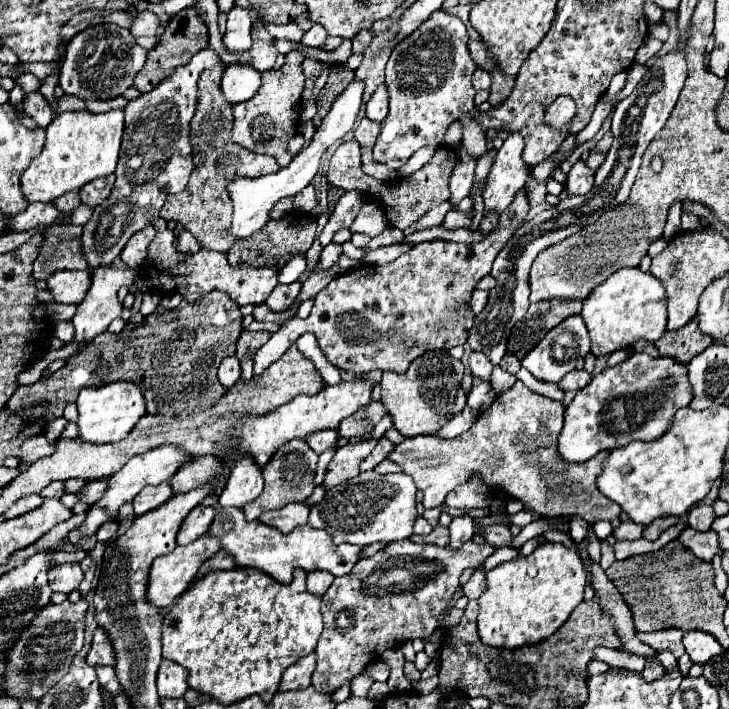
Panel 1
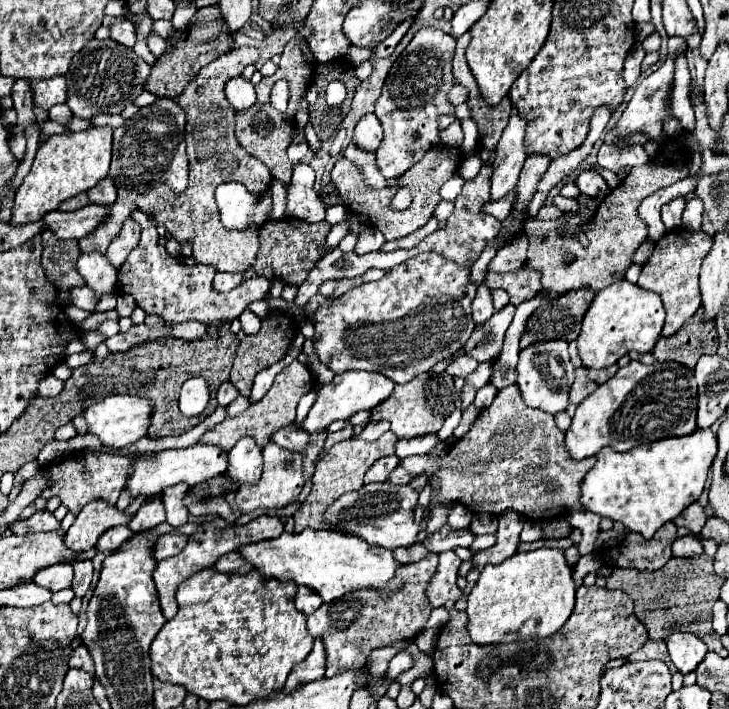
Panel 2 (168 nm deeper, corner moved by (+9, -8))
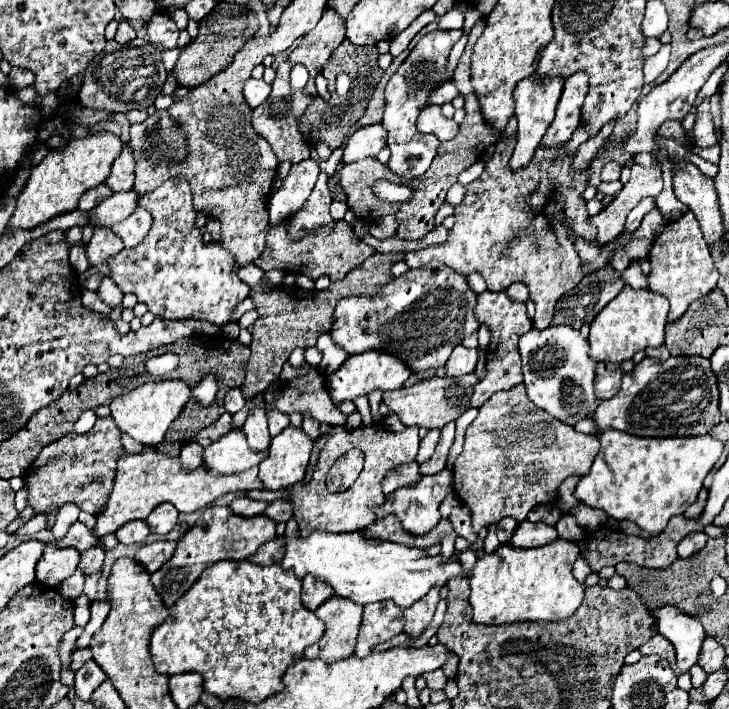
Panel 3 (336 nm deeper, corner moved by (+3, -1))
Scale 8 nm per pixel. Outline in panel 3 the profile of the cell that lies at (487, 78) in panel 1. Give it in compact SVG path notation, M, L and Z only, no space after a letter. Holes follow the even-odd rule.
M449 80L447 84L441 84L429 98L429 104L445 104L445 102L451 102L455 96L459 96L459 90L455 88L455 82Z

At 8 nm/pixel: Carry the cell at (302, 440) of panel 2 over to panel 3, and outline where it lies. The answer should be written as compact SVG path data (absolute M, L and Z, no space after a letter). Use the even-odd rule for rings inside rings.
M269 412L267 418L269 418L269 434L271 434L271 436L277 436L279 432L283 432L283 428L291 426L287 414L281 414L281 412Z

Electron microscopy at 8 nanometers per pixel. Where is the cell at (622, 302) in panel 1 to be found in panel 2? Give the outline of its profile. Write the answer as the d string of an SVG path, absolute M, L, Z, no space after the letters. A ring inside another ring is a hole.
M627 279L611 283L597 293L593 307L589 307L589 311L585 313L583 327L577 337L579 357L589 369L605 369L609 365L615 365L629 351L653 351L657 339L661 337L663 321L665 309L655 293L645 291L639 285L629 283Z

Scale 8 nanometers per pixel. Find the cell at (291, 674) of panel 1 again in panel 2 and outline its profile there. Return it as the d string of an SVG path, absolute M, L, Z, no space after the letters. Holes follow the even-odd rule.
M317 637L315 639L315 647L313 651L307 655L305 661L297 663L291 673L289 679L285 683L287 691L293 691L295 687L299 687L301 683L309 683L313 679L319 679L325 675L325 665L327 665L327 653L325 653L325 645L323 641Z

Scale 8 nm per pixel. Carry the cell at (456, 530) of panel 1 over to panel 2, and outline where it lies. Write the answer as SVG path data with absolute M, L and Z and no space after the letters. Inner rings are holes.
M445 551L439 555L439 567L435 575L429 579L429 587L425 589L425 597L431 607L441 607L447 601L461 599L463 591L457 587L457 571L461 559L453 551Z

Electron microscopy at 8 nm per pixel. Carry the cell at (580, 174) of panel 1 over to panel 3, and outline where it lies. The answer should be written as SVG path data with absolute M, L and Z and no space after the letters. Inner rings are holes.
M607 162L603 166L603 170L601 170L601 180L603 182L615 182L615 180L619 180L619 170L621 170L621 166L617 162Z

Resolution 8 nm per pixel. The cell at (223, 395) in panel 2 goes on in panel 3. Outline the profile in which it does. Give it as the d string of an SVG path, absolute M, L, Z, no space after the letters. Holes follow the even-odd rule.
M239 388L229 390L227 396L225 396L225 410L231 412L231 414L235 414L235 412L239 412L243 406L245 406L245 398L243 398L241 390L239 390Z

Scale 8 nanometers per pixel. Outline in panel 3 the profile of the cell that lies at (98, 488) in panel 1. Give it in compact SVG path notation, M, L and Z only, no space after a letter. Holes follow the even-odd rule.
M111 416L99 418L87 434L67 434L61 440L47 444L25 474L25 486L29 488L27 504L35 508L35 514L48 514L48 530L55 523L59 506L65 502L75 502L81 510L99 514L113 488L119 452L123 452L121 430L115 428Z

